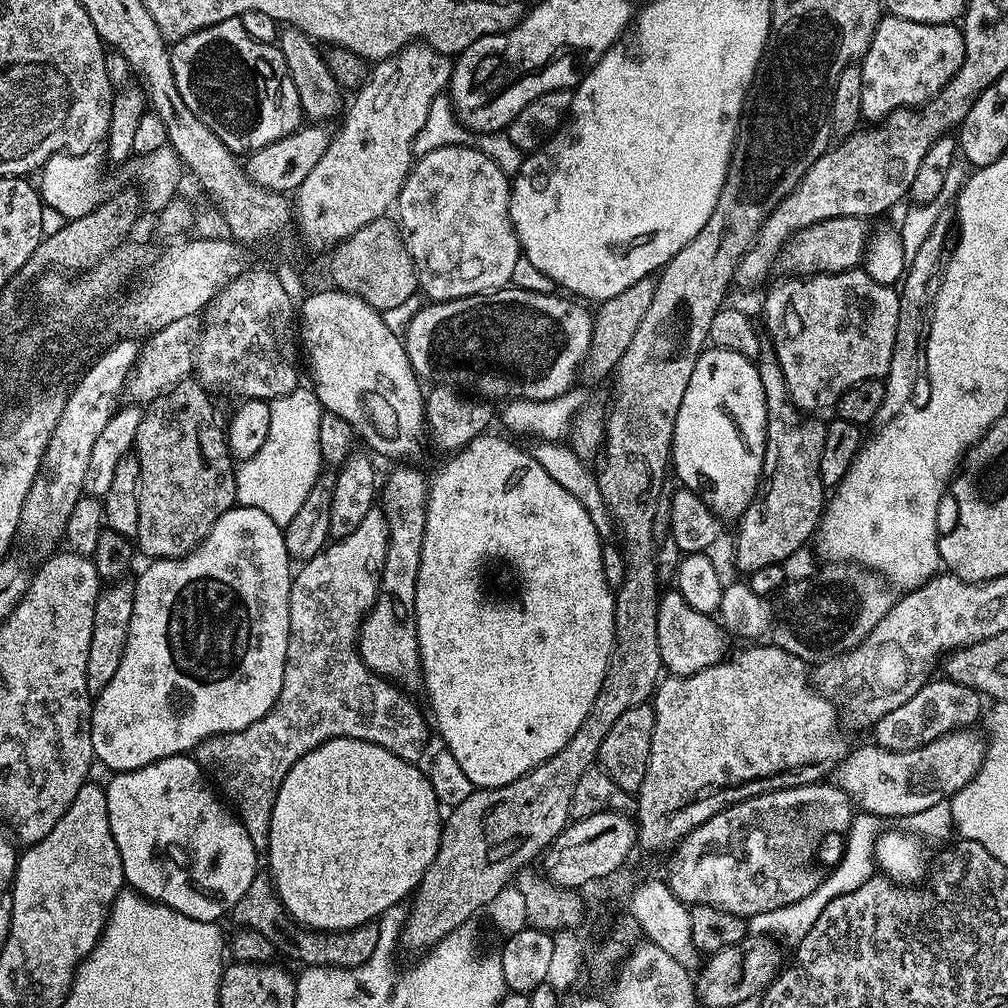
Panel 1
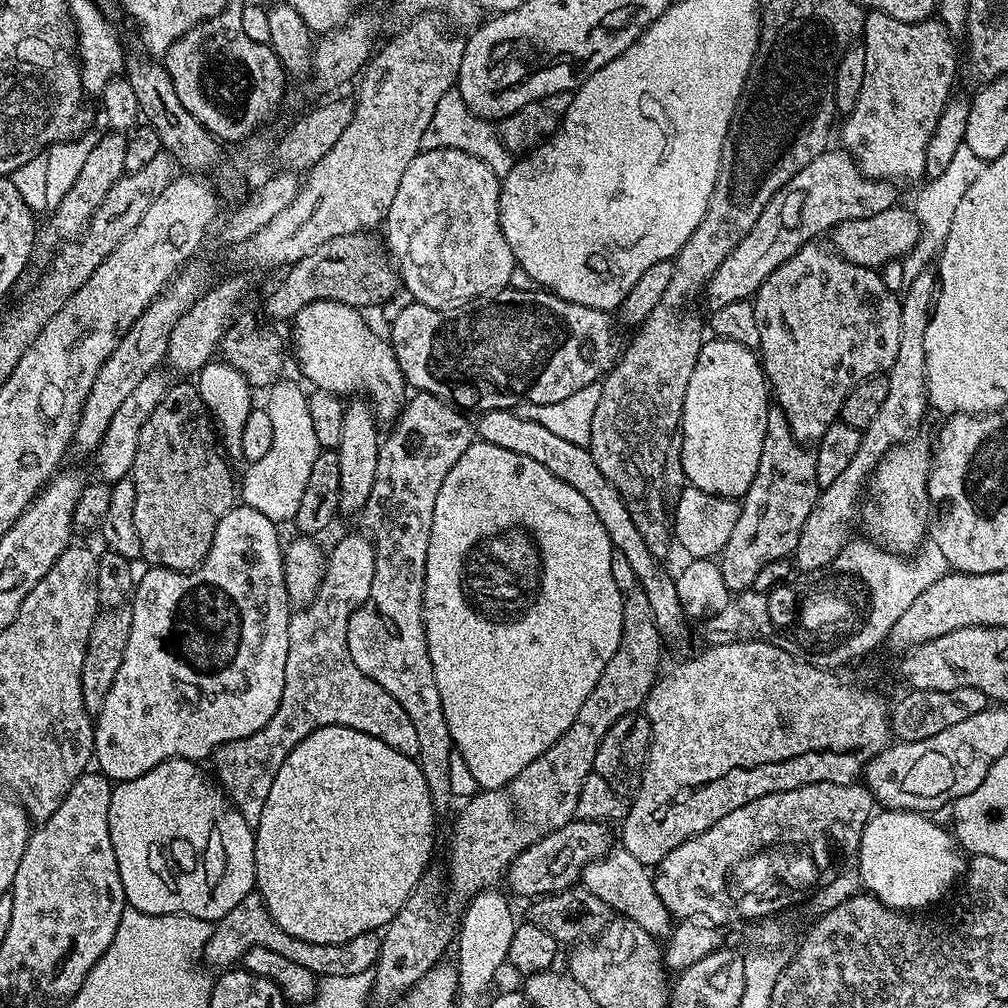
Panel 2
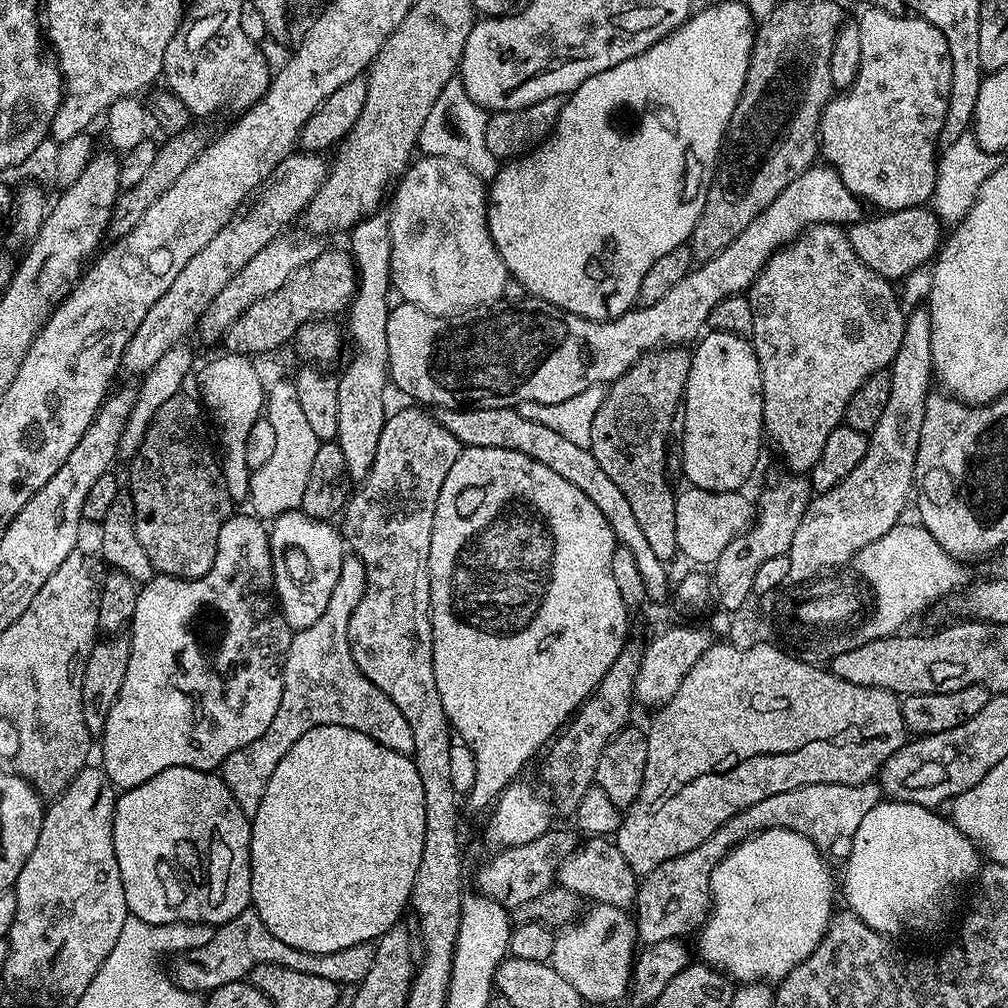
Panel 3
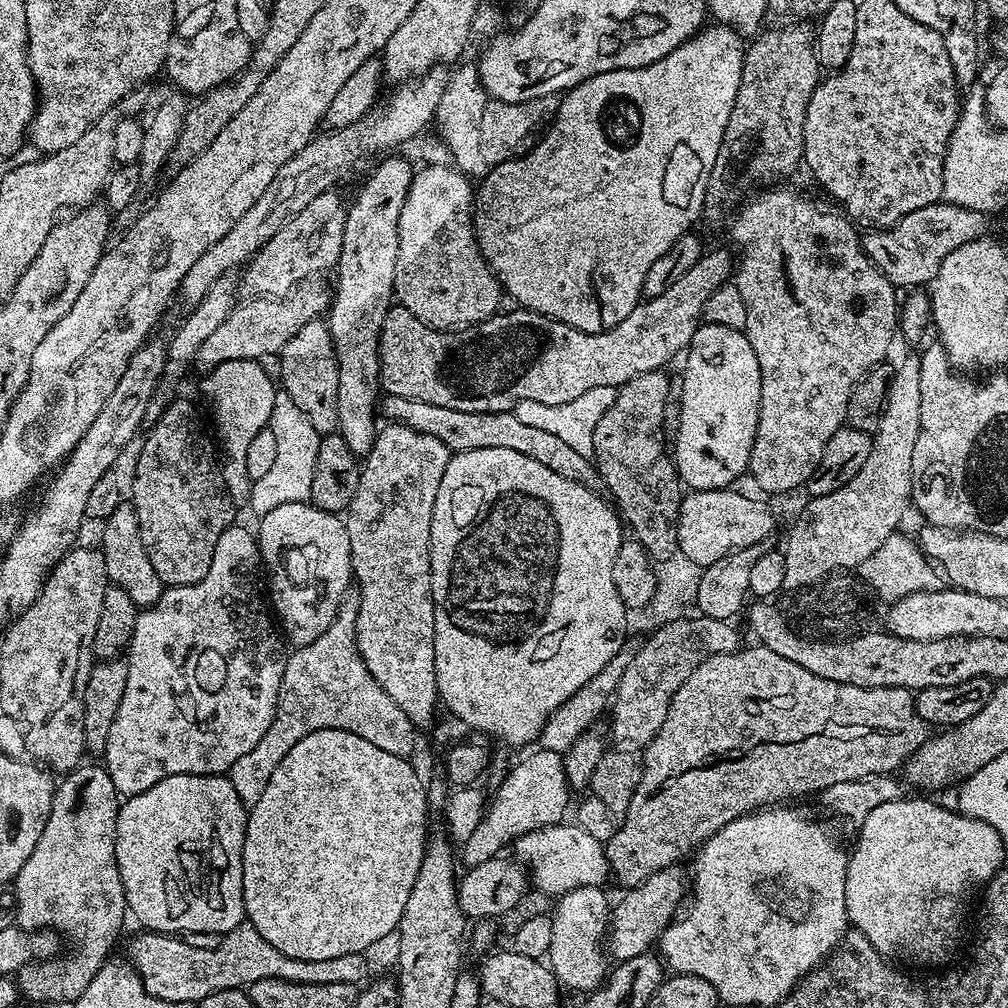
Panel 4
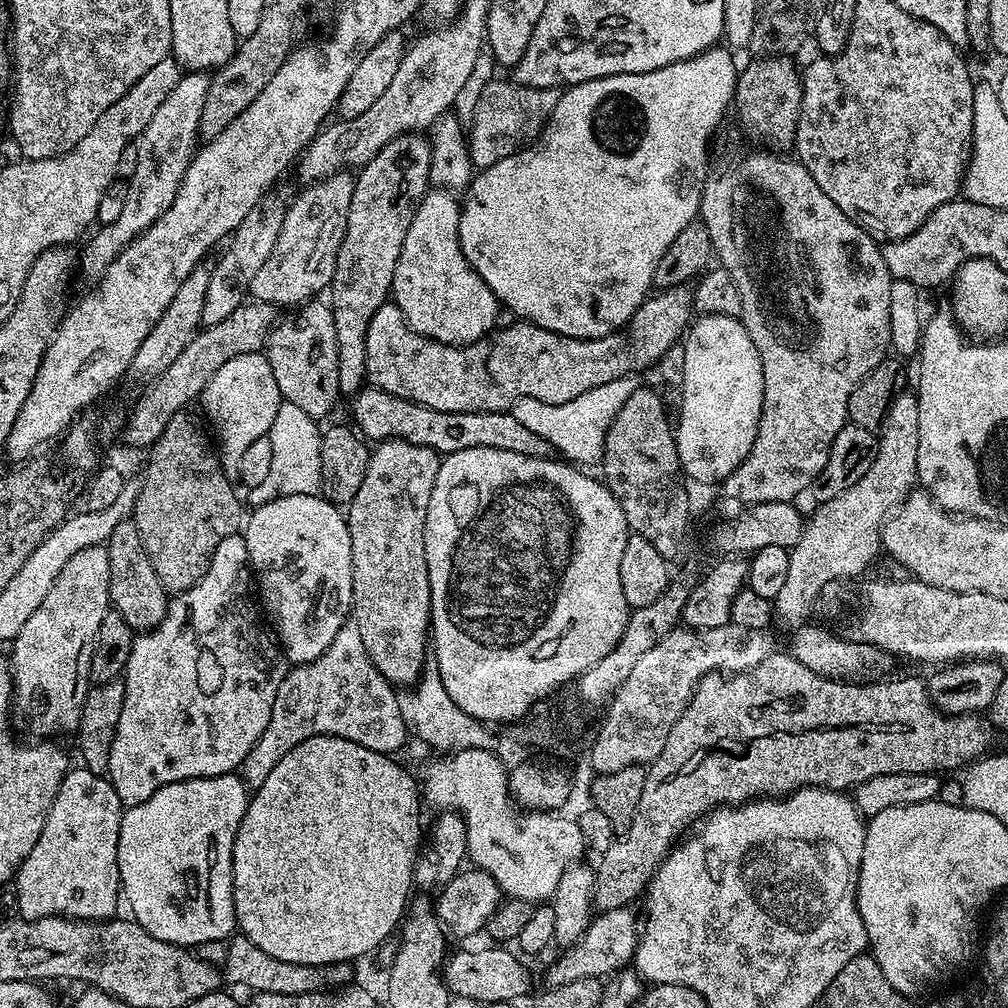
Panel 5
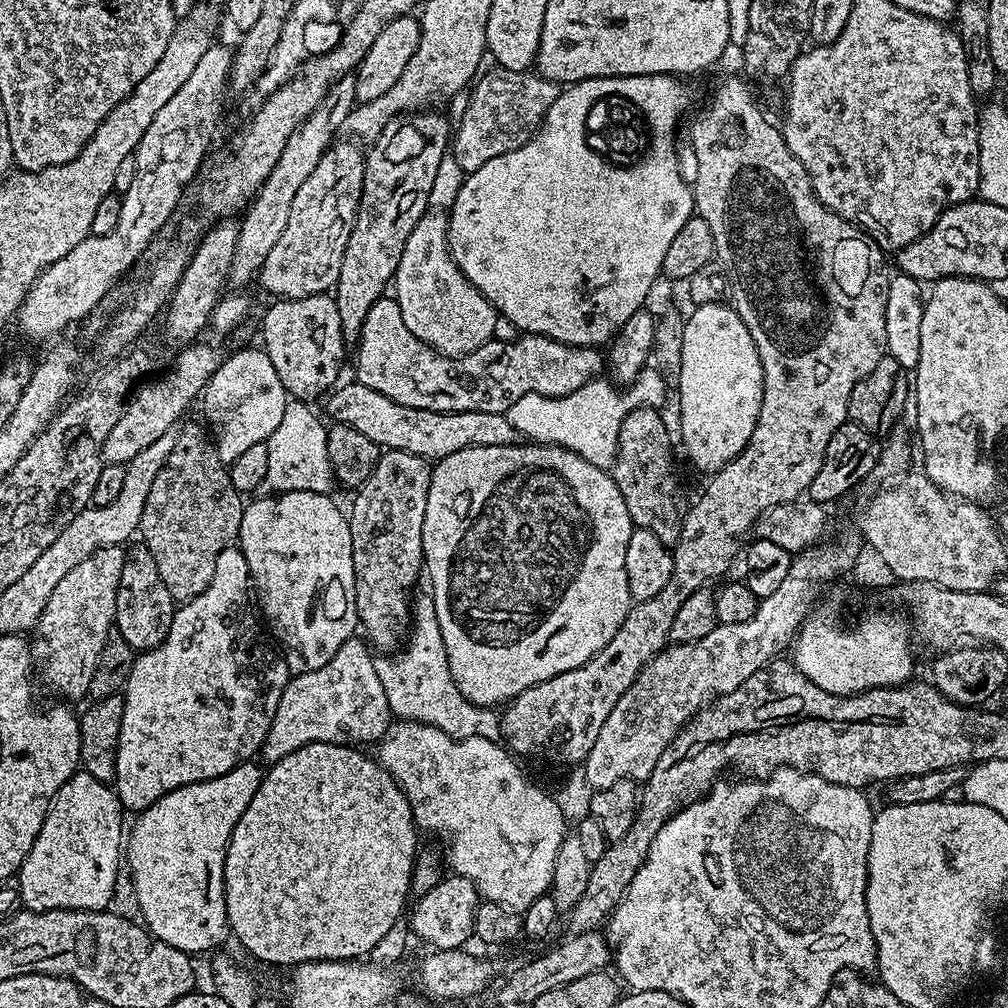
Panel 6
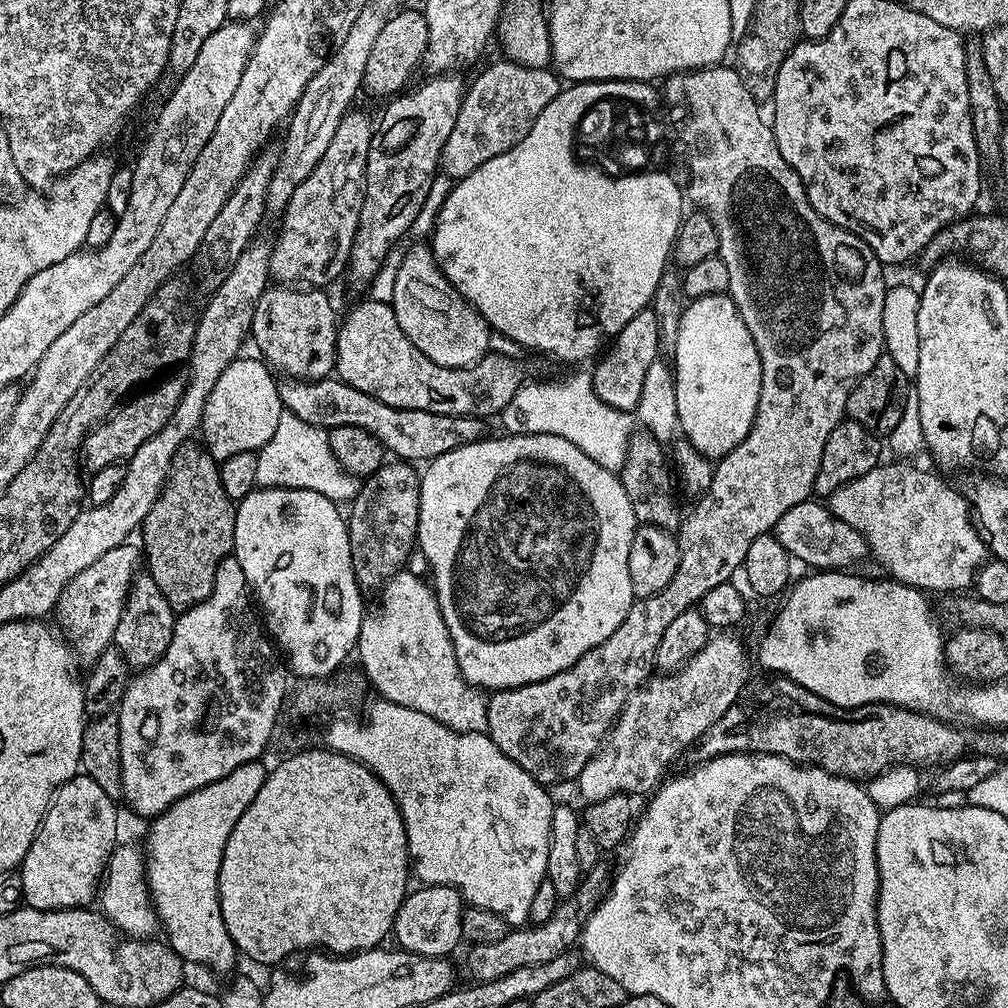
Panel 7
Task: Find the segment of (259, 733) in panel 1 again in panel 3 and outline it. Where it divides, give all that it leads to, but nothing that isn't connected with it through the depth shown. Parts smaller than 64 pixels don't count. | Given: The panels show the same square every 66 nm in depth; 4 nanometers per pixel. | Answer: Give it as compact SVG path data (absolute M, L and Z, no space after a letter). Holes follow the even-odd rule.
M355 554L345 555L326 610L322 610L322 616L314 626L299 629L293 635L288 653L284 655L282 702L278 702L274 722L266 726L266 734L262 734L262 738L254 738L250 746L234 750L234 754L226 757L220 765L219 775L223 776L230 794L234 794L234 802L238 802L249 818L258 810L258 802L262 794L266 794L266 782L270 774L274 774L278 762L286 758L286 750L290 750L306 730L314 730L314 726L346 726L374 738L374 742L398 754L411 756L414 733L406 718L402 718L402 710L398 710L398 706L394 706L394 702L390 702L390 698L386 698L386 694L382 694L382 690L378 690L362 670L358 670L350 654L350 614L354 606L358 606L365 590L364 563Z

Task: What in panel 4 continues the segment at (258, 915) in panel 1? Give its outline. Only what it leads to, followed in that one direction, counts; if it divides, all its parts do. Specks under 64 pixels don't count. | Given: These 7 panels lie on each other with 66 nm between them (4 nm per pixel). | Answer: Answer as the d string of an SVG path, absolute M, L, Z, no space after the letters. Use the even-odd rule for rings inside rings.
M247 922L239 924L234 930L223 933L219 937L218 943L212 948L190 946L187 939L177 938L172 934L161 934L147 930L140 930L137 933L137 936L128 944L127 963L135 968L136 973L140 975L142 986L151 996L166 1002L178 1002L181 1006L195 1005L196 1001L222 990L247 989L248 985L258 982L262 978L278 978L299 984L342 982L343 984L359 985L360 979L368 972L368 964L364 961L366 956L362 952L341 954L338 958L322 958L322 962L310 962L302 958L286 958L286 954L282 954L282 950L274 950L274 946L270 946L270 942L266 942L266 938L262 938L262 934L258 934L258 930L254 930L254 926Z

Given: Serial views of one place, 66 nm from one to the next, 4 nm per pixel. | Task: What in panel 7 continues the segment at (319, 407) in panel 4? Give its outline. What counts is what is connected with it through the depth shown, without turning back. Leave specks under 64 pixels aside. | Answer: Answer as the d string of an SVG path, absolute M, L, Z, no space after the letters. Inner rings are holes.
M269 286L262 294L250 336L260 347L259 355L277 373L294 380L323 380L333 375L338 315L324 292L316 286Z

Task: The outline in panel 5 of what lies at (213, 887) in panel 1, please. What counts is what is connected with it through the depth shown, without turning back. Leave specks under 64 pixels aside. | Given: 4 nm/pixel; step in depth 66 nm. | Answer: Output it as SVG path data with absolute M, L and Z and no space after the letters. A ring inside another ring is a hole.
M236 772L170 782L146 802L123 809L118 830L118 874L123 899L132 907L131 919L154 938L195 949L211 940L227 941L237 931L232 889L234 838L248 809L250 789Z

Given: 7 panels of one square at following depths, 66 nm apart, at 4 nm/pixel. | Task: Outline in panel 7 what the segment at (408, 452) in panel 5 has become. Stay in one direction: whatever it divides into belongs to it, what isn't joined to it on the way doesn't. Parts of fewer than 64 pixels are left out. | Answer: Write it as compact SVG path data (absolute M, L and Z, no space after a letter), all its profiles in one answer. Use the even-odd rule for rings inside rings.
M386 462L375 474L359 485L355 500L351 501L352 513L347 513L350 554L356 580L361 589L379 589L389 578L401 571L417 547L418 510L420 509L420 476L408 462Z

